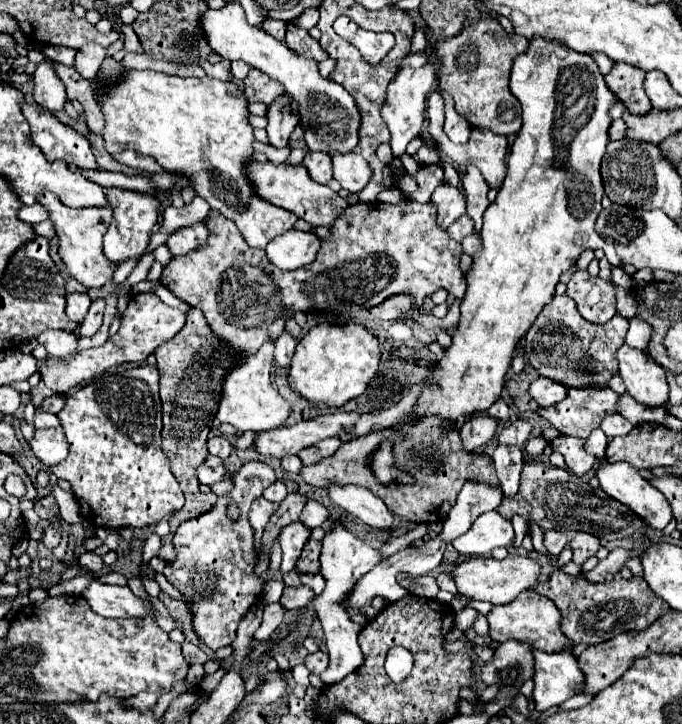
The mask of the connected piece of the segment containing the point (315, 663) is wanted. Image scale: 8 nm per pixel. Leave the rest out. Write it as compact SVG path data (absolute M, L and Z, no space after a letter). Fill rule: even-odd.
M316 651L304 659L304 665L310 669L310 673L320 677L322 671L328 667L328 655L324 651Z

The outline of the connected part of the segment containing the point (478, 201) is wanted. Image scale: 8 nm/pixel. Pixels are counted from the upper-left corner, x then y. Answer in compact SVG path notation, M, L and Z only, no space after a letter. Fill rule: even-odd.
M474 165L466 167L466 175L462 177L462 185L464 185L466 201L468 201L466 213L474 219L474 223L476 223L474 231L478 233L482 227L482 215L484 215L486 207L490 205L490 201L486 199L486 193L490 187L488 187L486 179L482 177L482 173Z

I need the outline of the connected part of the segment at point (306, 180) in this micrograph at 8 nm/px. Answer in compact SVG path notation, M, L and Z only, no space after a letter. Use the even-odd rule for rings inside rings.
M252 163L250 167L252 173L252 183L256 183L256 191L264 195L272 205L278 205L282 209L292 211L296 217L308 221L314 227L332 227L336 219L346 211L350 205L346 199L342 199L338 193L334 193L328 185L322 185L314 181L308 175L308 169L304 165L274 165L274 163Z

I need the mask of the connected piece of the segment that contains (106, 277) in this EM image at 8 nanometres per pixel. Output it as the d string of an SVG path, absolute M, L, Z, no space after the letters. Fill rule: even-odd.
M48 193L38 199L48 211L50 211L50 221L56 225L58 233L58 243L60 243L60 257L66 263L70 275L78 279L84 287L104 287L112 283L112 275L116 273L118 265L112 263L104 251L102 251L102 237L108 231L108 225L112 221L112 209L110 207L82 207L82 209L72 209L60 203L56 195Z

